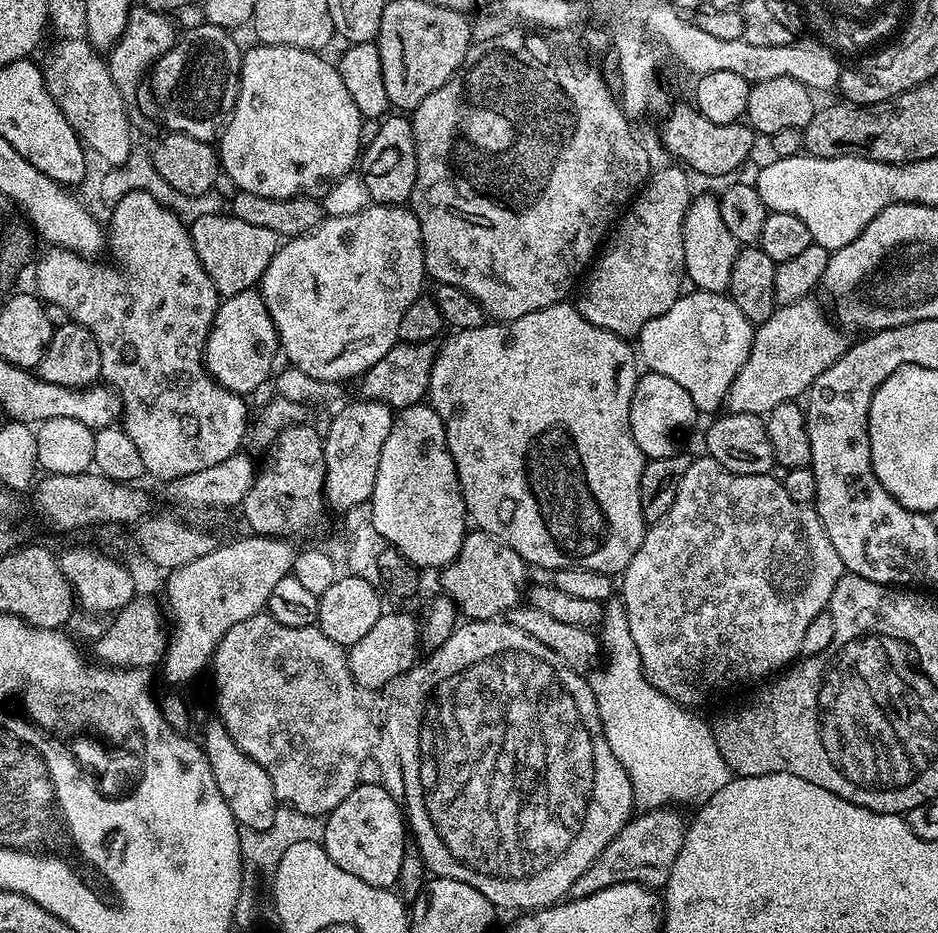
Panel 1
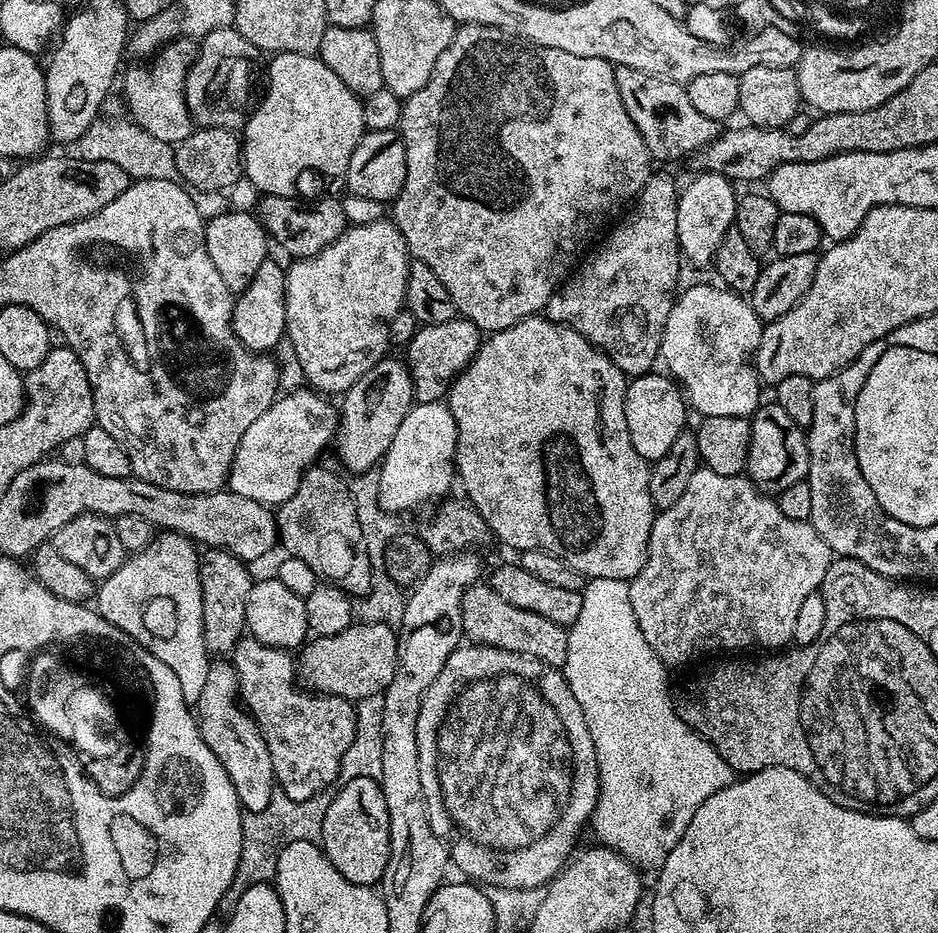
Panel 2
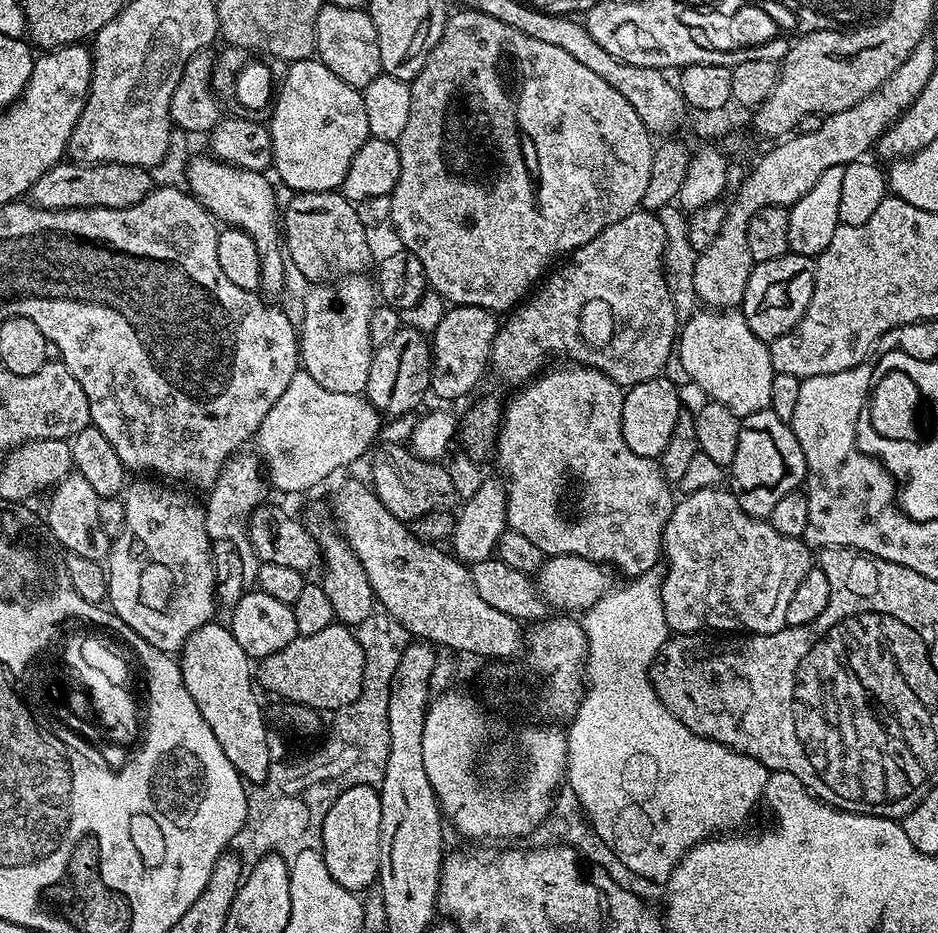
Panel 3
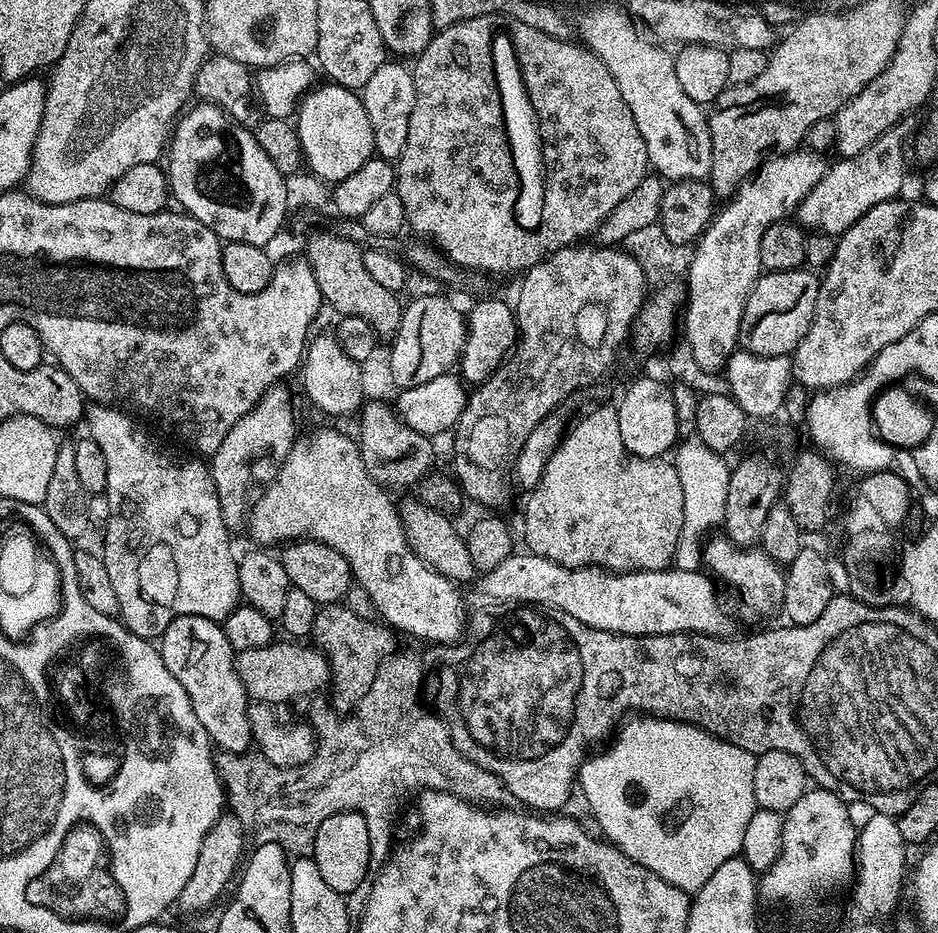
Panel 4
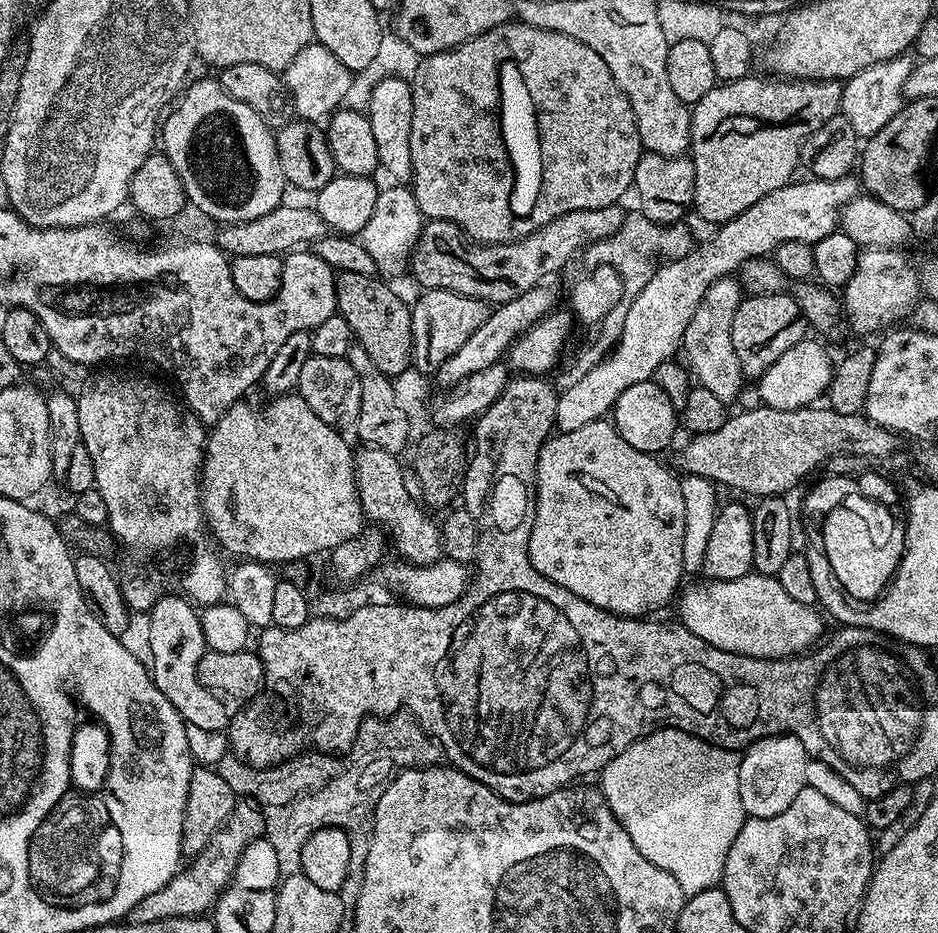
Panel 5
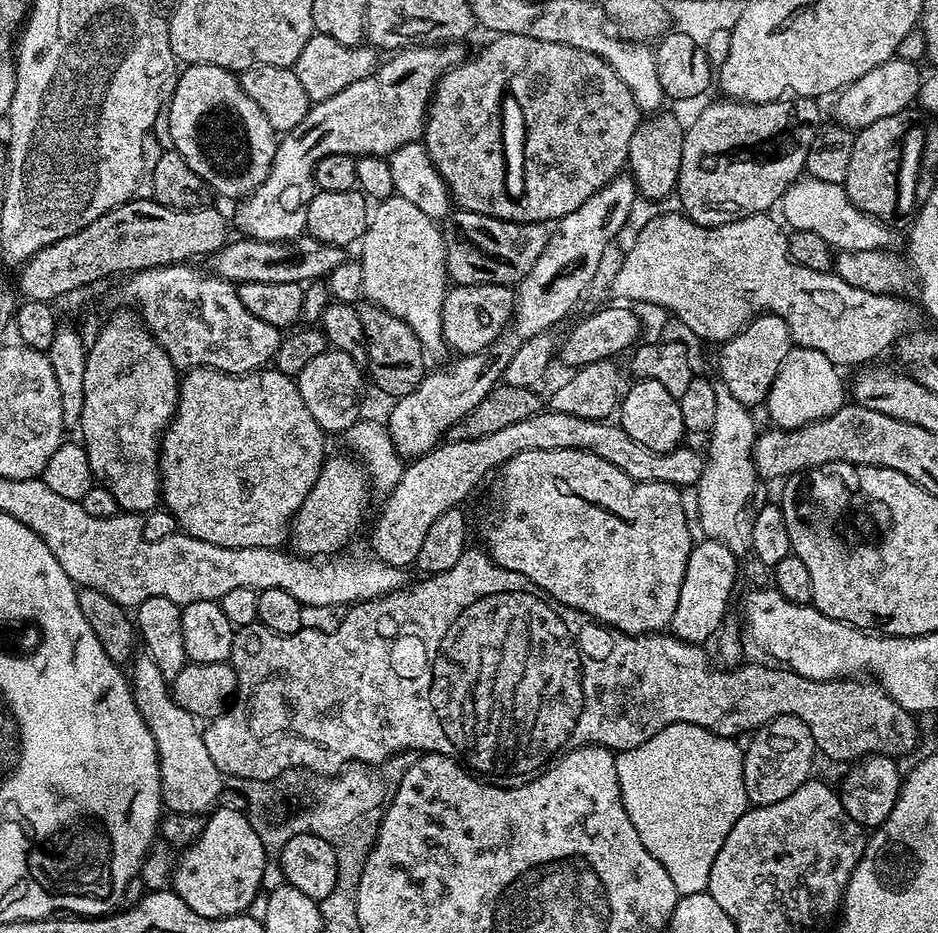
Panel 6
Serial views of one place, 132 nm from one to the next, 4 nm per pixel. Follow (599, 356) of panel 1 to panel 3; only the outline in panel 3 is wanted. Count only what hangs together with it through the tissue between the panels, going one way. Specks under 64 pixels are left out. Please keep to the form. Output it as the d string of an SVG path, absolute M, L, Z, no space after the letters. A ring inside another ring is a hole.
M574 363L564 367L568 368L549 367L541 371L535 379L525 383L517 391L521 392L506 404L503 411L500 434L494 449L494 461L500 467L499 475L506 481L508 489L508 528L530 538L530 542L534 542L534 546L538 546L538 550L542 550L545 557L581 556L593 560L595 564L611 566L617 573L625 572L625 577L641 576L650 566L662 560L666 522L674 507L673 485L664 477L659 463L653 457L634 454L634 450L626 446L626 438L622 438L622 402L625 389L619 388L609 376L602 374L597 368L586 368L583 364Z

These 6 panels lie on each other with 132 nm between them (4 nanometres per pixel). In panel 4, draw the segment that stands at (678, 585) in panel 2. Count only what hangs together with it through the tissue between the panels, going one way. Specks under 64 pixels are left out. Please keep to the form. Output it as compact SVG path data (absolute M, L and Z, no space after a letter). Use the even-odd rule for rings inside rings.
M723 534L714 535L709 535L703 541L703 567L721 585L724 583L730 591L736 592L742 611L752 616L768 616L775 608L777 611L782 605L785 569L759 546L735 544Z

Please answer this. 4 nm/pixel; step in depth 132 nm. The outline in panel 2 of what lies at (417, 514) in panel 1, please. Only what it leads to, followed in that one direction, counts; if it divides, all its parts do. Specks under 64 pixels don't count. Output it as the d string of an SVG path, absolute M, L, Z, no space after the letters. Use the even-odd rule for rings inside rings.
M413 403L406 418L402 418L402 426L398 426L398 434L394 434L394 442L390 442L390 450L378 471L381 506L388 512L407 514L423 500L439 501L447 497L456 476L456 427L447 403Z

